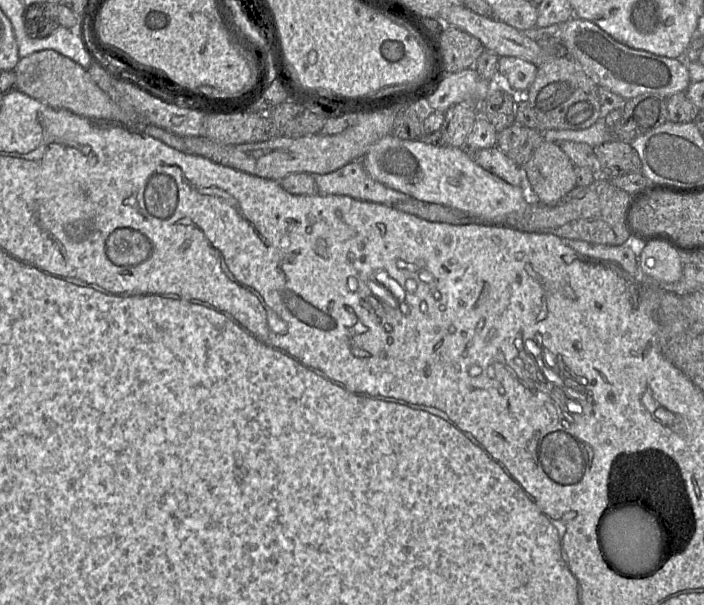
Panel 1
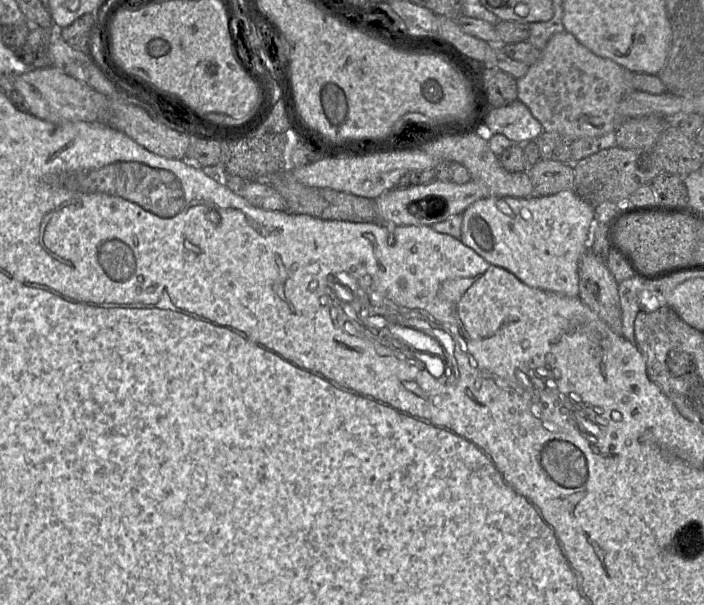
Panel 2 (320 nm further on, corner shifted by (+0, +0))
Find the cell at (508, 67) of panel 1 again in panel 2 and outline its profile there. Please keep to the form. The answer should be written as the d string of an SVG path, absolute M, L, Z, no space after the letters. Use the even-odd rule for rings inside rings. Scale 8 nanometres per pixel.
M564 31L551 37L542 50L540 59L529 67L523 77L517 79L518 100L531 111L544 131L556 132L573 140L597 138L617 128L619 104L627 94L635 90L634 73L608 58L597 56L581 44L574 35Z

